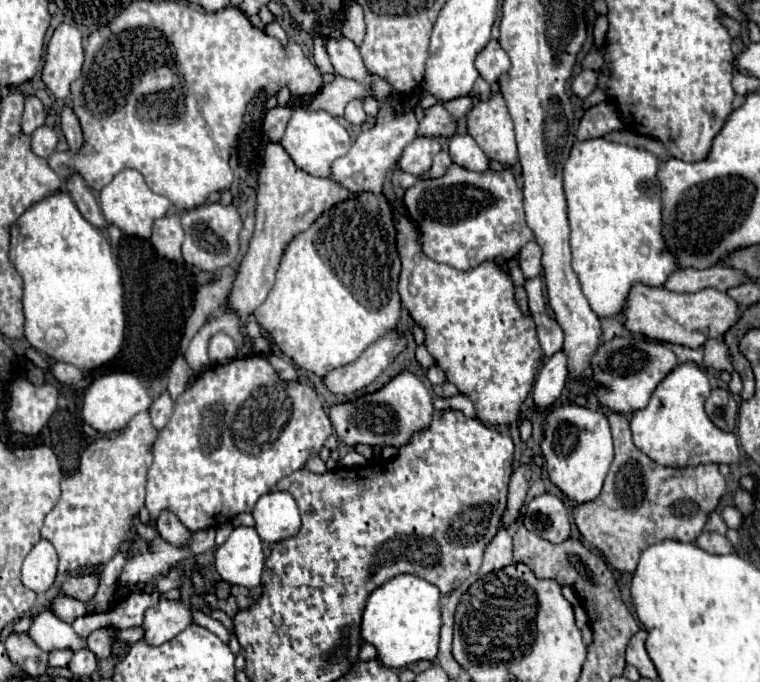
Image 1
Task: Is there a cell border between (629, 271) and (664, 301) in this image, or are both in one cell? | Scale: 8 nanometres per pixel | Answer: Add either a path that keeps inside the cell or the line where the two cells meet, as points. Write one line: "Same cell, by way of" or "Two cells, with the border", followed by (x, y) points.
Two cells, with the border (622, 318), (627, 310), (630, 292), (636, 284), (643, 284), (649, 287), (664, 287)

